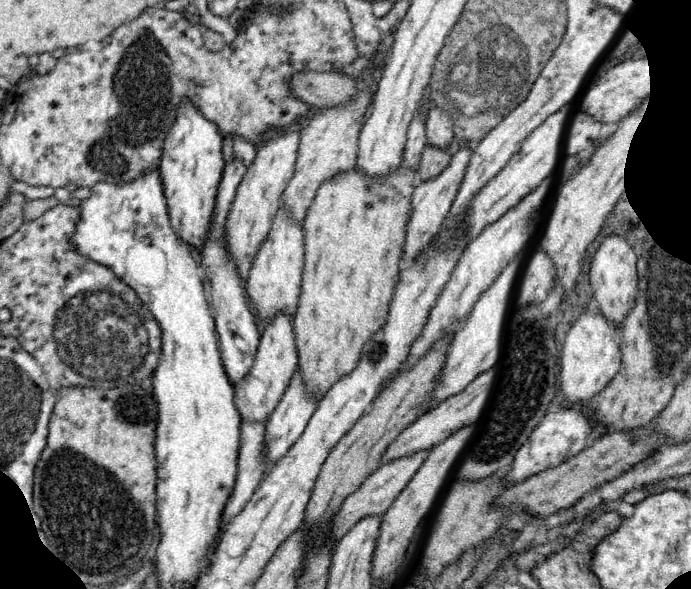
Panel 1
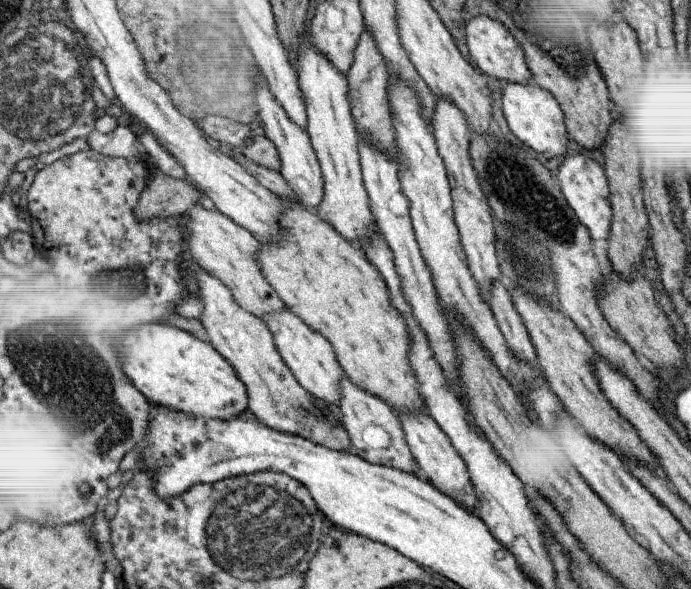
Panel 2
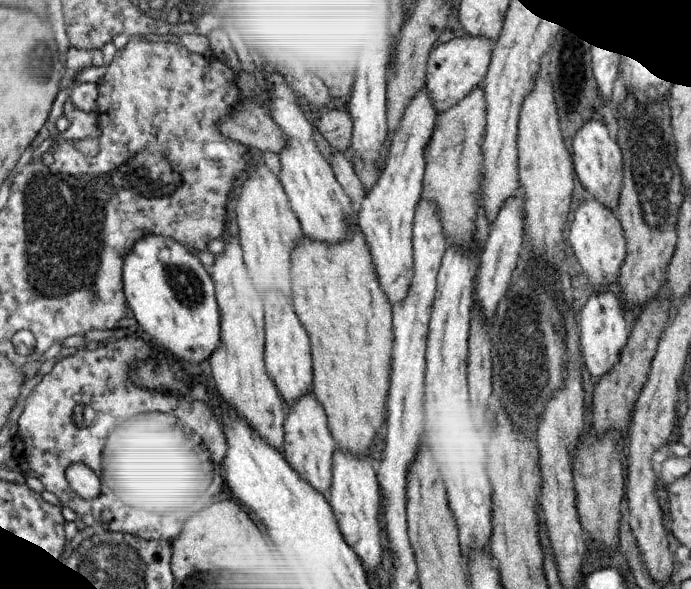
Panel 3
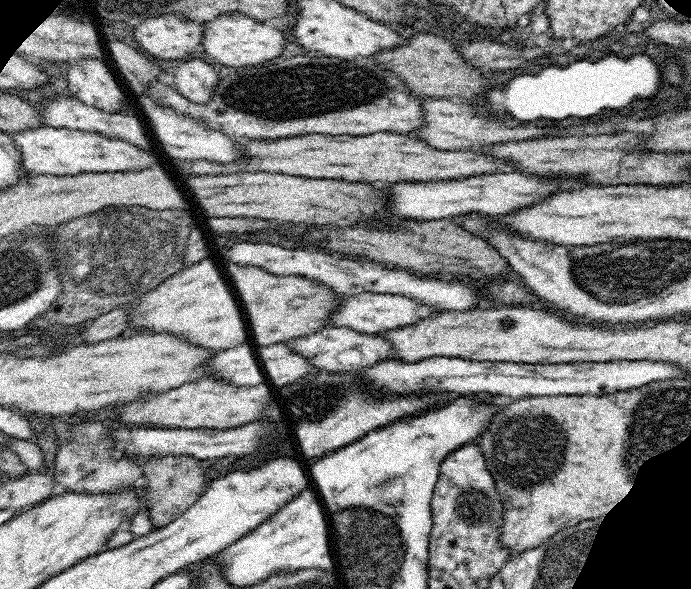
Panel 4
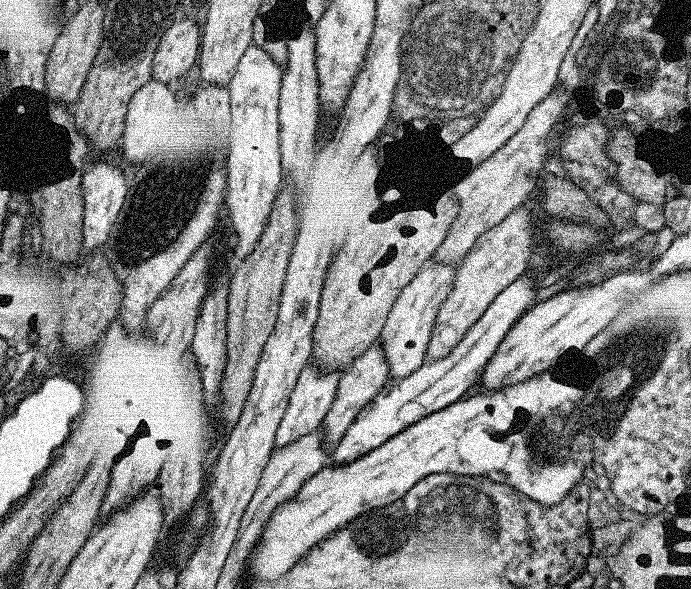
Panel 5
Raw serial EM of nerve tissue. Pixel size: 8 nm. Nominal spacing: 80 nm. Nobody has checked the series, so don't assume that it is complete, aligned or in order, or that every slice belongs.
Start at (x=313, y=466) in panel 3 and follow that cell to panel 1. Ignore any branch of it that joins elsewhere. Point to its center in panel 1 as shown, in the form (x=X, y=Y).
(x=255, y=396)

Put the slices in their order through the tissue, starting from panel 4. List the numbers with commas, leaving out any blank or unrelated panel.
4, 5, 1, 2, 3

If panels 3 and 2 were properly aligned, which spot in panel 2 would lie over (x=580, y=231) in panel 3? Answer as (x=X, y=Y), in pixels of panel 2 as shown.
(x=521, y=126)

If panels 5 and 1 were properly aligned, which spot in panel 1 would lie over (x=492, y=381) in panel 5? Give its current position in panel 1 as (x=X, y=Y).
(x=190, y=212)

